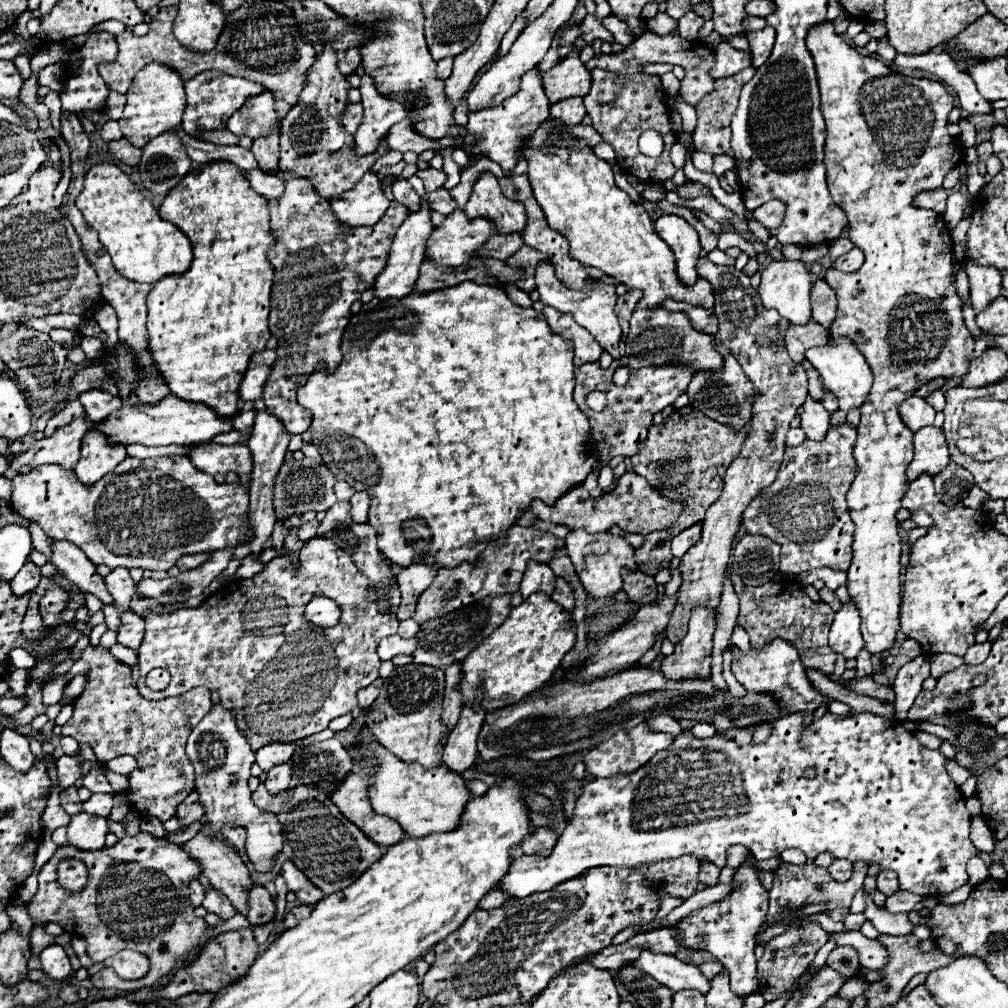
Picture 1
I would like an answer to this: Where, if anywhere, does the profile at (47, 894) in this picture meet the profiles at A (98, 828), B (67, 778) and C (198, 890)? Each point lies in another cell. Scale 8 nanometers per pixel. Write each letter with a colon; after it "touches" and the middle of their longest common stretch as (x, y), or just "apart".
A: touches (83, 850)
B: apart
C: touches (189, 893)

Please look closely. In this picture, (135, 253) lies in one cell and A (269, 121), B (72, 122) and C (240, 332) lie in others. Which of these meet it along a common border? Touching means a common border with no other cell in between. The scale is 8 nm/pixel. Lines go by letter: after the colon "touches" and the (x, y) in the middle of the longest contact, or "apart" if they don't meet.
A: apart
B: touches (82, 185)
C: touches (185, 236)

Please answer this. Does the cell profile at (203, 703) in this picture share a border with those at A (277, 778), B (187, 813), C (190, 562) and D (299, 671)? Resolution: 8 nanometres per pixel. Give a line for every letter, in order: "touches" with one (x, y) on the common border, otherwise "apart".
A: apart
B: touches (182, 800)
C: apart
D: touches (170, 696)

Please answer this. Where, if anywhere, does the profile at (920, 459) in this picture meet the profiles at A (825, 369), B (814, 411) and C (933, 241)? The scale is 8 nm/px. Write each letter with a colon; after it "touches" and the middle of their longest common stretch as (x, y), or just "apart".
A: apart
B: apart
C: touches (911, 459)

